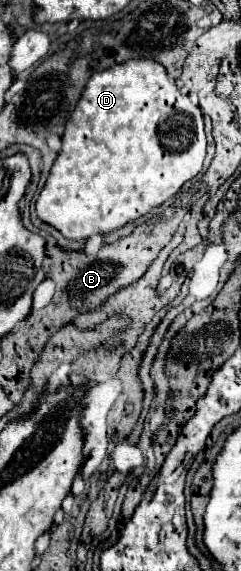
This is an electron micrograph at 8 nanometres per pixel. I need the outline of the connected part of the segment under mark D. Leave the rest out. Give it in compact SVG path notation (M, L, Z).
M132 59L114 65L88 79L76 109L68 117L62 149L36 201L36 215L70 241L116 231L174 197L186 181L200 173L204 155L206 137L202 111L188 95L178 91L176 81L166 75L166 69L150 59Z

